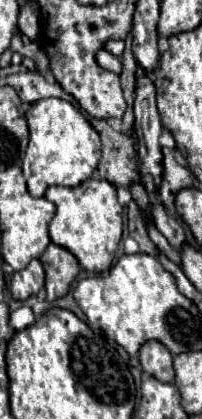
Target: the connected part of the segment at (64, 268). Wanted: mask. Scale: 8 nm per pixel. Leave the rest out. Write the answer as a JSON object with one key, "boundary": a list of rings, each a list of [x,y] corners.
{"boundary":[[[50,242],[44,254],[40,256],[40,262],[44,264],[46,270],[46,292],[48,292],[46,300],[62,298],[68,292],[72,280],[80,272],[76,256],[66,248]]]}

